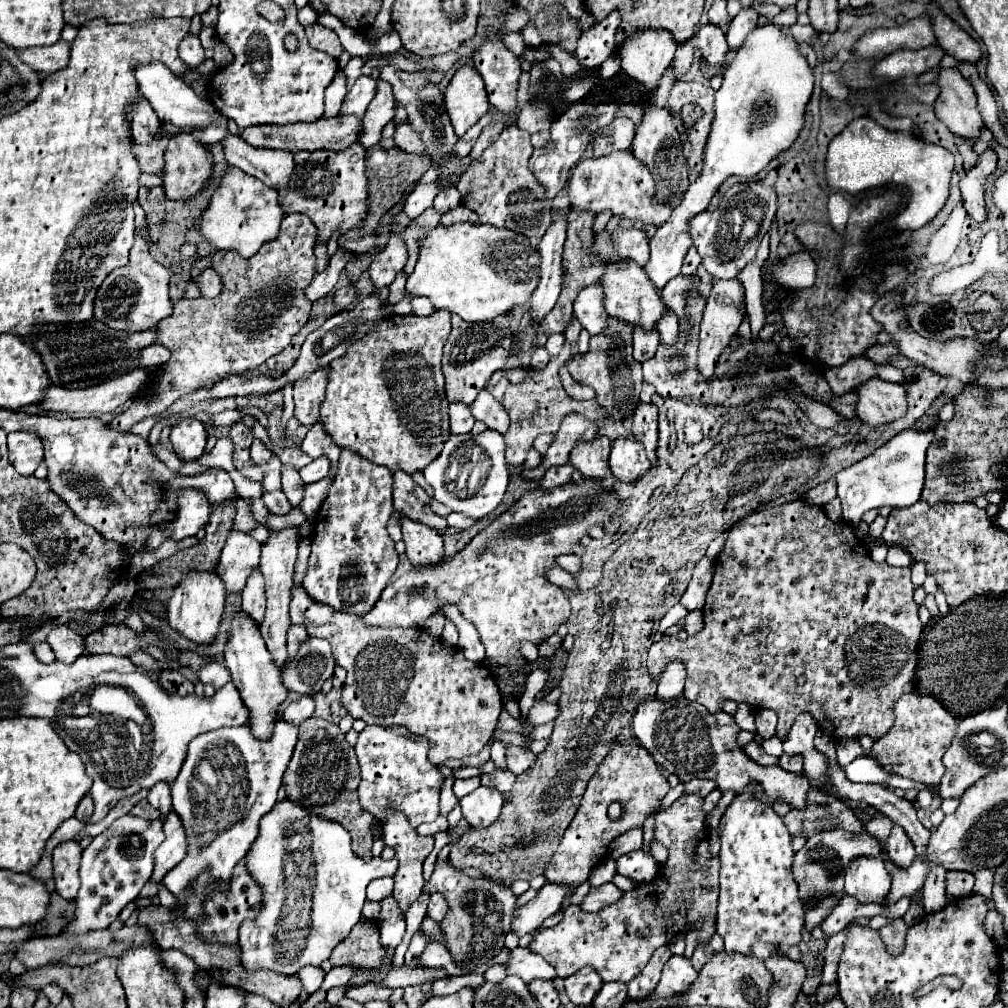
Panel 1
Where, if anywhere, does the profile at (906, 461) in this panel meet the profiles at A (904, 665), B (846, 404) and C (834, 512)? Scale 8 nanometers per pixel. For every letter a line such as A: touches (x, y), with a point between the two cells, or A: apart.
A: touches (849, 522)
B: apart
C: touches (841, 507)

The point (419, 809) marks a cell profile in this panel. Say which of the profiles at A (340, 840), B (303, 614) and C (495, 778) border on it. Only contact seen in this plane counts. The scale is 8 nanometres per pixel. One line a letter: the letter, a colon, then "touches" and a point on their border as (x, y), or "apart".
A: apart
B: touches (428, 746)
C: apart

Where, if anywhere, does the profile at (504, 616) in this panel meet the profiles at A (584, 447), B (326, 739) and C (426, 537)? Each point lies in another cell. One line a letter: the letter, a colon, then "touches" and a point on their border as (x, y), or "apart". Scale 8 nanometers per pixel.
A: touches (593, 477)
B: apart
C: touches (430, 564)

